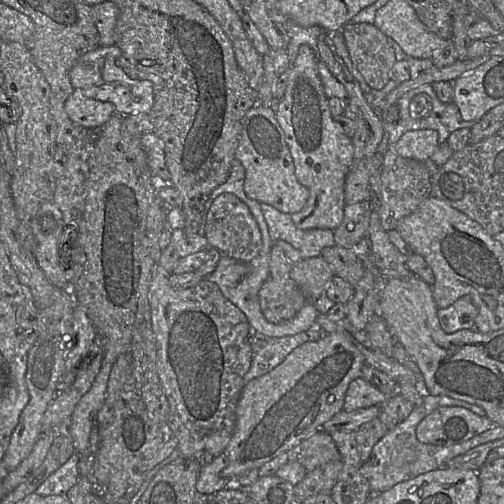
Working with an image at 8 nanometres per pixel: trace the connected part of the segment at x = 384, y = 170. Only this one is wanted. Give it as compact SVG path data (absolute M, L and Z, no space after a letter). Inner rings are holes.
M389 149L383 156L381 167L381 208L379 211L380 223L386 232L396 228L397 223L413 213L418 206L431 196L431 175L421 161L404 158Z

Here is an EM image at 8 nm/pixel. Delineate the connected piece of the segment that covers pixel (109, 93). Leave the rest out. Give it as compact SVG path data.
M99 46L83 54L69 72L70 82L75 89L81 89L88 98L110 102L117 114L128 116L134 113L148 113L153 106L153 84L149 80L129 77L116 65L121 50L117 46Z

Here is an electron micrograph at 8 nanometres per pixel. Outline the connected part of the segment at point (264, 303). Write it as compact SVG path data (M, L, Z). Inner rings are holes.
M275 243L270 250L269 276L259 290L259 303L265 319L281 324L292 319L308 302L292 280L291 262Z

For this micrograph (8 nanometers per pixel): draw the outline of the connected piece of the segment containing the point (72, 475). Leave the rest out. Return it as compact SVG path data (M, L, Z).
M75 451L72 456L55 472L53 472L35 491L40 496L60 495L72 488L79 478L79 455Z

